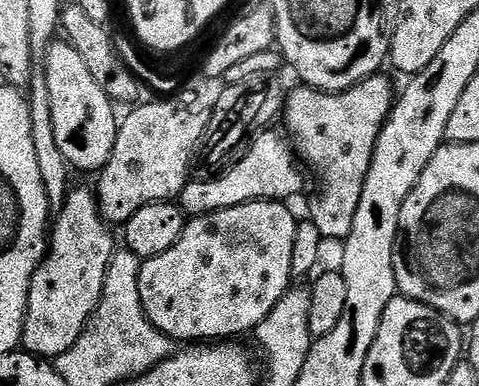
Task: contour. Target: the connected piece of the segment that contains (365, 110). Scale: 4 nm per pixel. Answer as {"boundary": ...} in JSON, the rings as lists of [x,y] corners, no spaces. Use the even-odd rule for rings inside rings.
{"boundary":[[[376,76],[374,78],[367,78],[364,82],[357,83],[352,90],[344,90],[342,94],[329,94],[326,90],[312,90],[310,88],[298,88],[292,94],[288,93],[285,98],[285,109],[281,115],[282,121],[287,121],[286,133],[293,139],[294,149],[297,151],[298,157],[309,167],[313,173],[319,177],[319,195],[315,198],[315,203],[311,206],[311,214],[309,214],[310,221],[317,224],[317,228],[321,228],[321,236],[325,240],[331,238],[336,244],[342,243],[349,236],[349,232],[353,232],[353,219],[357,216],[357,204],[361,204],[361,192],[363,185],[367,179],[367,173],[371,167],[373,160],[373,152],[375,151],[375,141],[379,139],[379,133],[383,130],[383,123],[387,121],[391,107],[393,105],[393,94],[391,98],[391,86],[383,79],[383,76]]]}

